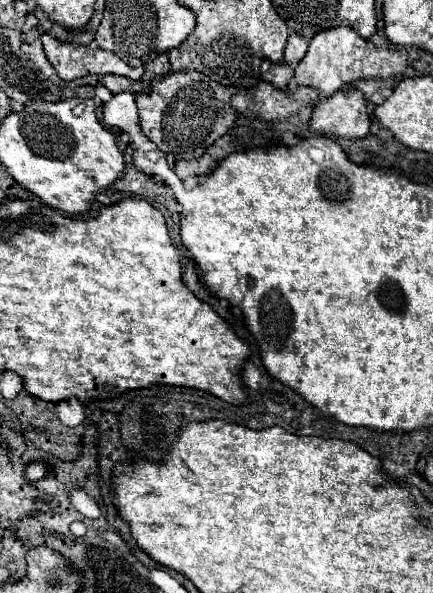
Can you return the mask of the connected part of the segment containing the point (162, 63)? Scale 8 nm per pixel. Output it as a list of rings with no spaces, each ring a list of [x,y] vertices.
[[[162,53],[162,55],[158,55],[154,61],[150,61],[150,63],[146,65],[146,73],[144,73],[142,81],[144,81],[144,83],[148,83],[148,81],[158,79],[158,77],[164,77],[164,75],[168,75],[168,73],[170,73],[168,55],[166,55],[166,53]]]

